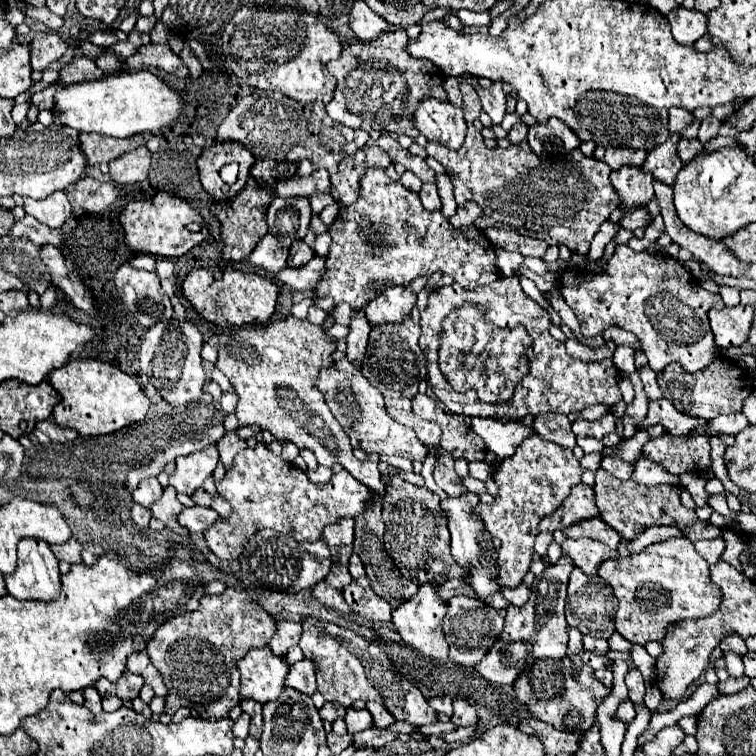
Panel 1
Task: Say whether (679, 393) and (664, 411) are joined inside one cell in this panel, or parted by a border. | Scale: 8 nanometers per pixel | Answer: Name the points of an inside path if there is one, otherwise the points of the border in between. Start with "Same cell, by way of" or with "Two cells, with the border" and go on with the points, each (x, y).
Two cells, with the border (663, 398), (668, 399), (675, 406), (675, 409), (678, 409), (681, 413), (685, 413), (685, 415), (701, 418), (704, 420), (709, 420)

